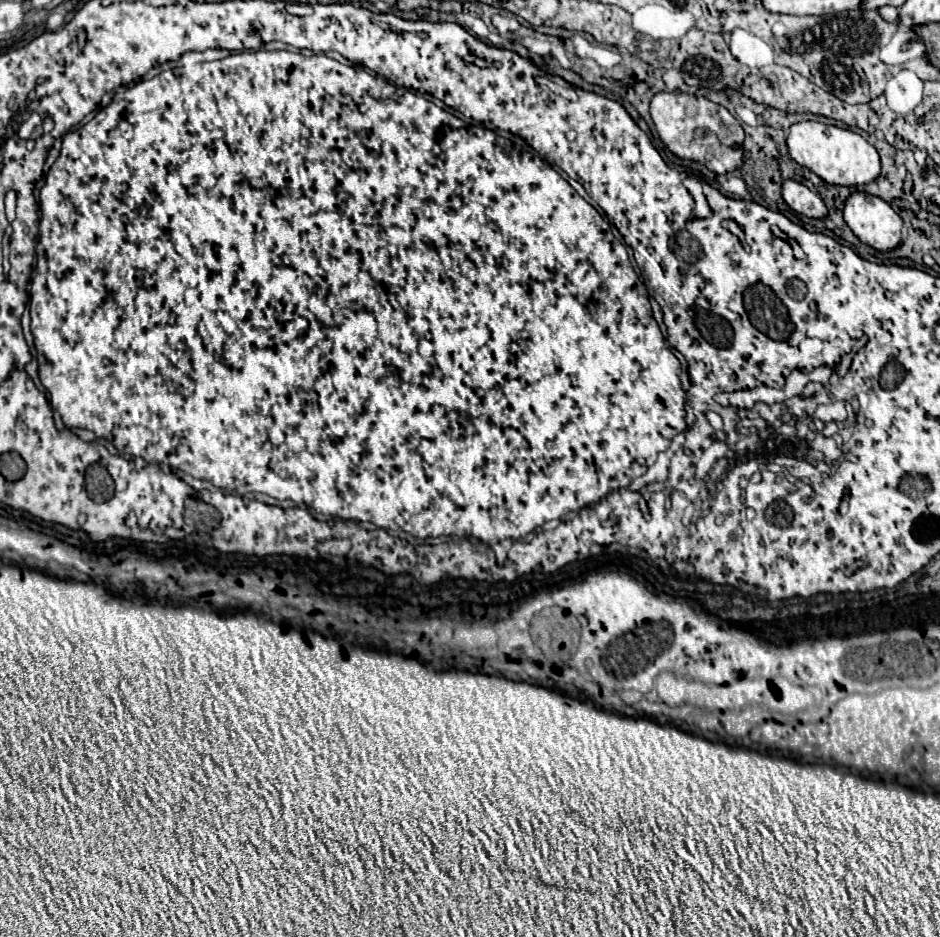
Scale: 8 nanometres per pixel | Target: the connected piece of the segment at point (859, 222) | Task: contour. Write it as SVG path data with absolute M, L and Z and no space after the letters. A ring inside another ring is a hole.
M854 192L844 204L844 222L860 242L886 252L900 244L902 218L882 198Z

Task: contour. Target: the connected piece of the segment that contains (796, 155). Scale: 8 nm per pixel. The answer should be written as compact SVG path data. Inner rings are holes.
M796 122L788 130L786 146L792 160L796 160L800 166L810 168L828 184L860 186L872 182L880 174L880 158L876 148L868 144L860 134L846 128L822 122Z

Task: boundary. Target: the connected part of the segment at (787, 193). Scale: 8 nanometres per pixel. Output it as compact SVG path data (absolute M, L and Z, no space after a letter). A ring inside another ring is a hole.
M784 180L782 182L782 198L798 214L804 214L808 218L824 218L826 216L826 206L824 206L822 198L818 198L818 194L814 194L810 188L802 186L800 182Z

